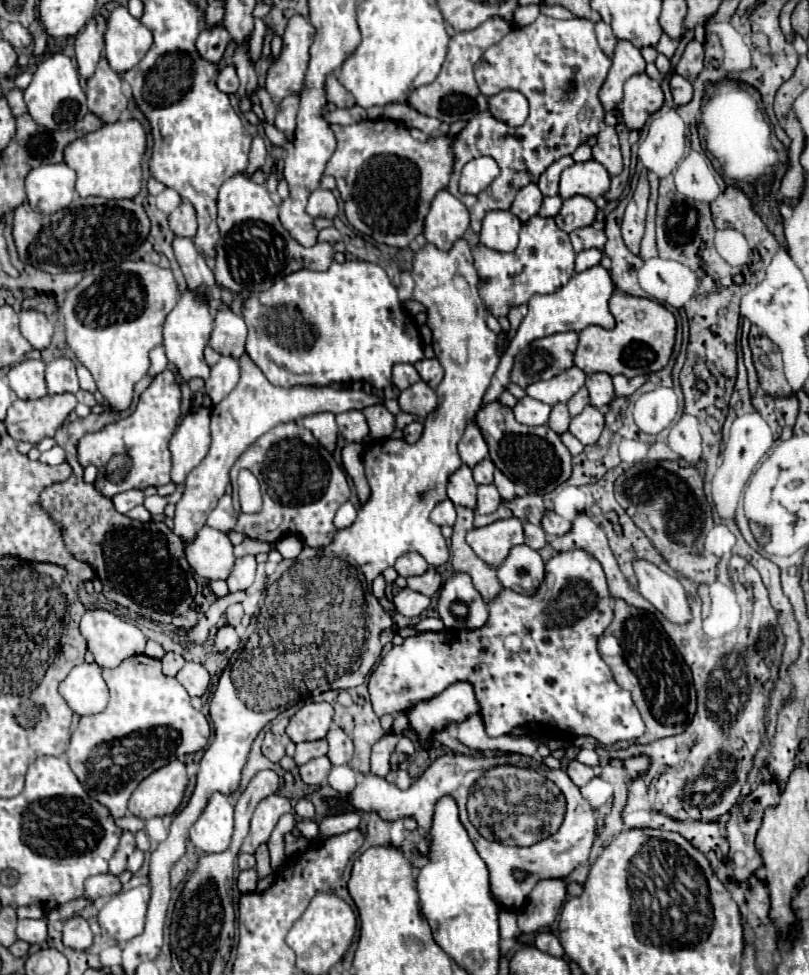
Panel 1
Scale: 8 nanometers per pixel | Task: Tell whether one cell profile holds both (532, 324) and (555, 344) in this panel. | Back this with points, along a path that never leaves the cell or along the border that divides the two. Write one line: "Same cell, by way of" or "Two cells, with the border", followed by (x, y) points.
Two cells, with the border (511, 382), (511, 372), (515, 358), (532, 341), (566, 331), (575, 331), (578, 334)

